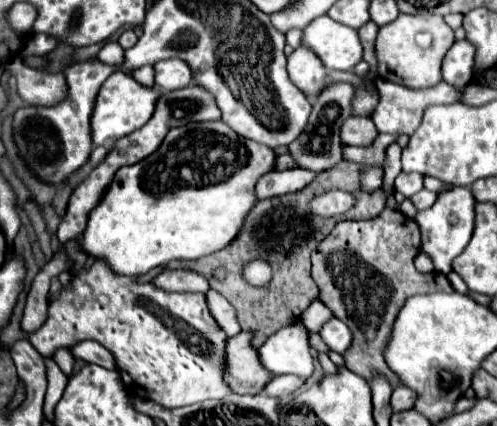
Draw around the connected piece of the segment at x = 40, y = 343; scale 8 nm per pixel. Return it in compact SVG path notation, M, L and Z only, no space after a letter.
M95 260L89 270L81 270L77 276L73 276L71 284L61 290L59 298L49 304L45 324L29 334L29 340L41 354L51 356L59 348L77 344L81 334L83 340L95 340L115 356L117 372L129 392L145 392L139 396L151 398L163 408L179 408L213 398L221 400L231 392L221 378L221 364L225 360L223 346L227 336L221 328L217 328L215 320L211 320L203 294L169 294L153 284L137 284L135 278L115 276L101 260Z

